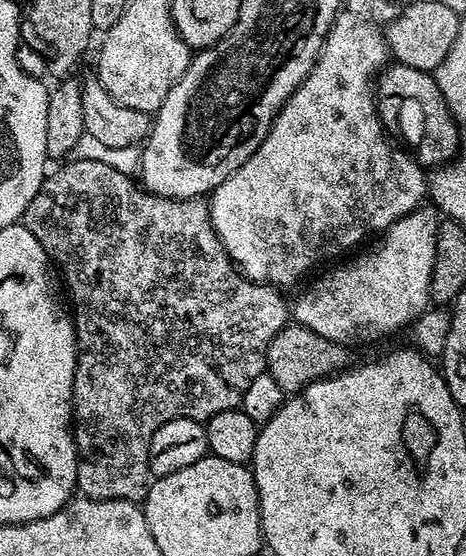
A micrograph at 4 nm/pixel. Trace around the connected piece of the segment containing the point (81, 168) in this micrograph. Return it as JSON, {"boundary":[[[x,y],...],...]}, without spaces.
{"boundary":[[[73,158],[73,159],[72,159],[72,160],[71,160],[71,161],[66,161],[66,162],[63,162],[63,163],[62,163],[62,164],[61,164],[61,166],[59,166],[59,167],[62,167],[62,168],[60,168],[60,169],[59,169],[59,171],[54,171],[54,170],[51,170],[51,171],[50,171],[50,172],[49,172],[49,174],[47,174],[47,176],[46,176],[46,180],[44,180],[44,181],[43,181],[43,182],[42,182],[42,184],[41,184],[41,185],[40,185],[40,189],[39,189],[39,190],[38,190],[38,192],[37,192],[37,193],[36,193],[36,197],[32,197],[32,201],[28,201],[28,209],[27,209],[27,210],[26,210],[26,212],[25,212],[25,213],[23,213],[23,214],[22,214],[22,217],[21,217],[21,220],[20,220],[20,223],[21,223],[21,226],[24,226],[24,227],[26,227],[26,228],[27,228],[27,229],[28,229],[28,233],[32,233],[32,237],[36,237],[36,241],[40,241],[40,245],[41,245],[41,246],[42,246],[42,248],[43,248],[43,249],[44,249],[44,250],[46,250],[46,256],[48,256],[48,258],[49,258],[49,259],[50,259],[50,261],[51,261],[51,264],[54,264],[54,265],[56,265],[56,267],[57,267],[57,270],[58,270],[58,267],[59,267],[59,269],[60,269],[60,270],[62,270],[62,279],[63,279],[63,281],[64,281],[64,282],[66,282],[66,287],[67,287],[67,289],[68,289],[68,290],[70,290],[70,299],[71,299],[71,300],[70,300],[70,299],[69,299],[69,302],[70,302],[70,303],[71,303],[71,304],[72,304],[72,318],[73,318],[73,321],[74,321],[74,335],[75,335],[75,336],[76,336],[76,338],[78,338],[78,358],[77,358],[77,359],[76,359],[76,361],[75,361],[75,379],[74,379],[74,399],[73,399],[73,424],[72,424],[72,426],[73,426],[73,433],[74,433],[74,445],[75,445],[75,447],[77,447],[77,449],[78,449],[78,486],[77,486],[77,490],[78,490],[78,491],[79,491],[79,492],[81,492],[81,494],[82,494],[82,495],[83,495],[83,496],[85,496],[85,498],[87,498],[87,499],[103,499],[103,500],[104,500],[104,501],[128,501],[128,502],[129,502],[129,503],[137,503],[137,504],[141,504],[141,503],[142,503],[142,502],[143,502],[143,500],[145,500],[145,498],[146,498],[146,494],[147,494],[147,493],[149,493],[149,491],[150,491],[150,484],[151,484],[151,482],[152,482],[152,476],[151,476],[151,474],[150,474],[150,442],[151,442],[151,441],[152,441],[152,437],[153,437],[153,436],[154,436],[154,434],[155,434],[155,433],[156,433],[156,429],[160,429],[160,425],[164,425],[164,424],[165,424],[165,423],[167,423],[167,422],[168,422],[168,421],[172,421],[172,420],[173,420],[173,419],[197,419],[197,420],[199,420],[199,421],[205,421],[205,420],[207,420],[207,419],[211,419],[211,418],[212,418],[212,416],[214,416],[214,415],[215,415],[215,414],[216,414],[216,413],[224,413],[224,412],[225,412],[225,411],[233,411],[233,410],[235,410],[235,409],[238,409],[238,408],[241,408],[241,406],[242,406],[242,398],[243,398],[243,397],[244,397],[244,393],[248,393],[248,385],[252,385],[252,381],[256,381],[256,377],[260,377],[260,376],[261,376],[261,375],[262,375],[262,374],[263,374],[263,373],[264,373],[264,372],[265,372],[265,371],[266,371],[266,350],[267,350],[267,349],[268,349],[268,345],[269,345],[269,344],[270,344],[270,342],[271,342],[271,341],[272,341],[272,339],[273,339],[273,338],[274,338],[274,337],[276,337],[276,333],[280,333],[280,332],[281,332],[281,331],[282,331],[282,330],[283,330],[283,329],[285,329],[285,327],[286,327],[286,326],[288,326],[288,320],[289,320],[289,319],[290,319],[290,318],[291,318],[291,315],[292,315],[292,311],[291,311],[291,308],[290,308],[290,307],[289,307],[289,306],[288,306],[288,301],[287,301],[287,305],[286,305],[286,299],[285,299],[285,297],[284,297],[284,296],[282,296],[282,295],[285,295],[285,294],[283,294],[283,292],[282,292],[282,291],[281,291],[281,290],[279,290],[279,288],[276,288],[276,287],[272,287],[272,286],[270,286],[270,284],[269,284],[269,283],[253,283],[253,282],[252,282],[252,281],[251,281],[251,280],[250,280],[250,279],[247,279],[247,278],[246,278],[246,276],[245,276],[245,275],[243,275],[243,274],[241,274],[241,273],[240,273],[240,271],[239,271],[239,268],[238,268],[238,267],[237,267],[237,266],[235,266],[235,264],[233,264],[233,263],[231,263],[231,261],[230,261],[230,256],[229,256],[229,255],[227,255],[227,254],[226,254],[226,250],[224,250],[224,248],[223,248],[223,247],[222,247],[222,242],[220,242],[220,240],[219,240],[219,239],[218,239],[218,235],[217,235],[217,233],[216,233],[216,232],[215,232],[215,231],[214,231],[214,227],[213,227],[213,226],[212,226],[212,225],[211,225],[211,223],[210,223],[210,204],[209,204],[209,202],[207,202],[207,200],[206,200],[206,199],[205,199],[205,198],[202,198],[202,197],[199,197],[199,198],[197,198],[197,199],[169,199],[169,198],[168,198],[168,197],[160,197],[160,196],[159,196],[159,195],[153,195],[153,194],[152,194],[152,193],[151,193],[151,191],[148,191],[148,190],[145,190],[145,189],[143,189],[143,188],[142,188],[142,187],[141,187],[141,186],[139,186],[139,184],[138,184],[138,183],[137,183],[137,182],[135,182],[135,180],[134,180],[134,179],[133,179],[133,178],[131,178],[131,176],[129,176],[129,175],[125,175],[125,174],[124,174],[124,173],[120,173],[120,172],[119,172],[119,171],[117,171],[117,170],[116,170],[116,169],[112,169],[112,165],[104,165],[104,163],[103,163],[103,162],[102,162],[102,161],[84,161],[84,160],[83,160],[83,159],[75,159],[75,158]]]}

